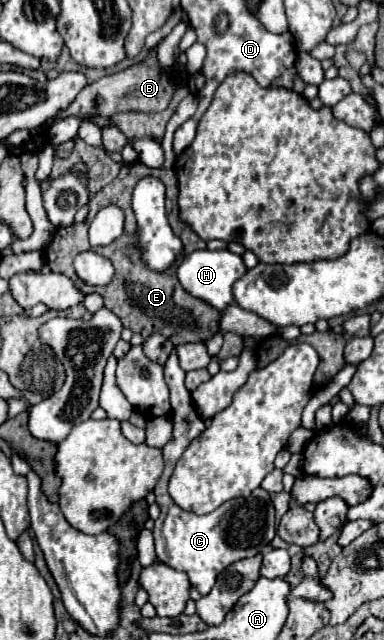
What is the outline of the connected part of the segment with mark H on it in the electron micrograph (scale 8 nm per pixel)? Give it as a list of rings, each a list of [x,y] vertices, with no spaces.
[[[204,249],[204,251],[194,251],[194,253],[190,253],[190,255],[184,257],[184,261],[182,261],[180,267],[178,267],[178,279],[180,279],[182,287],[184,287],[190,295],[206,301],[208,305],[212,305],[212,307],[218,309],[218,311],[224,311],[228,305],[234,303],[232,285],[234,285],[246,271],[248,271],[248,267],[244,265],[244,261],[242,261],[240,255],[234,255],[234,253],[230,253],[228,249],[224,249],[224,251]]]

